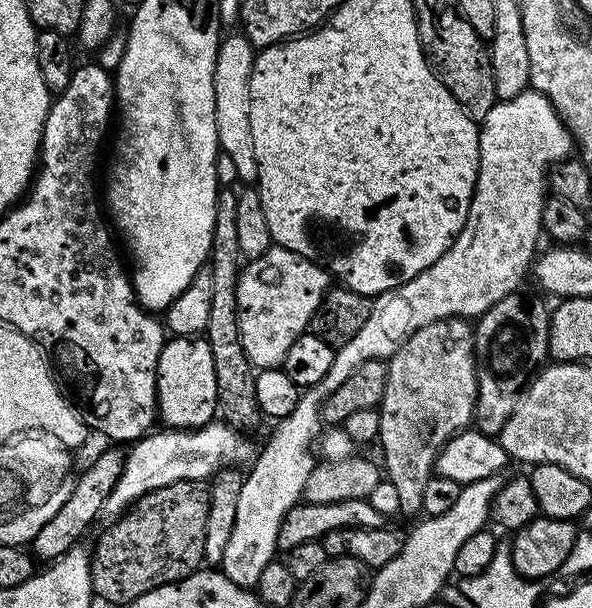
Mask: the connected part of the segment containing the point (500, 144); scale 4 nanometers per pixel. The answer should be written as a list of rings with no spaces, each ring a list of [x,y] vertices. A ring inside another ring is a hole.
[[[532,91],[515,95],[515,99],[510,101],[498,101],[491,107],[491,111],[487,111],[484,121],[480,122],[479,132],[481,138],[477,186],[471,199],[467,223],[463,231],[459,231],[455,243],[451,243],[448,251],[435,263],[431,263],[427,271],[375,298],[371,315],[367,315],[367,323],[363,323],[363,328],[355,334],[355,339],[351,339],[351,343],[343,343],[343,347],[334,352],[331,371],[327,371],[327,375],[323,375],[319,383],[308,386],[302,392],[299,403],[295,403],[295,411],[276,422],[277,430],[270,435],[269,442],[262,449],[260,446],[255,460],[248,466],[250,469],[249,473],[247,471],[244,474],[243,491],[239,491],[231,543],[227,543],[227,551],[223,551],[219,566],[220,572],[224,573],[227,579],[231,579],[231,583],[252,590],[259,583],[259,574],[263,567],[267,567],[267,563],[271,563],[278,556],[276,540],[280,524],[293,506],[302,500],[305,484],[315,464],[315,458],[309,448],[312,445],[314,448],[323,432],[321,405],[327,395],[331,395],[335,387],[340,387],[351,376],[351,371],[355,371],[355,367],[368,361],[389,359],[411,335],[425,325],[443,321],[447,317],[480,317],[495,303],[499,303],[499,299],[509,293],[518,292],[520,285],[517,284],[530,272],[538,252],[537,236],[540,238],[543,233],[541,212],[547,196],[547,178],[558,161],[566,160],[574,152],[573,136],[561,122],[561,116],[555,111],[553,104],[542,93]]]

